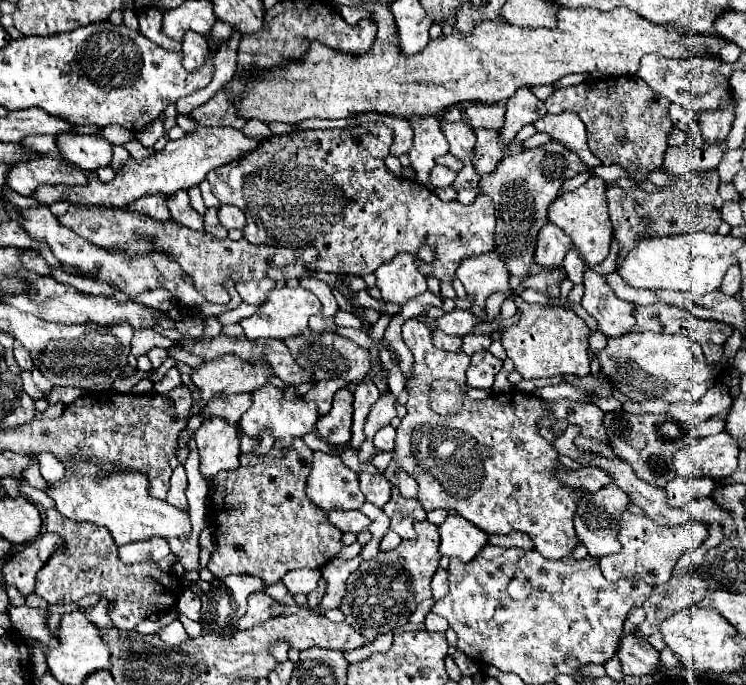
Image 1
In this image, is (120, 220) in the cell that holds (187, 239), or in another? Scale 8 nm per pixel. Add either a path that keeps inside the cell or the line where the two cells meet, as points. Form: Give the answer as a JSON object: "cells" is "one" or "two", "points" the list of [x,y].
{"cells":"one","points":[[182,241]]}

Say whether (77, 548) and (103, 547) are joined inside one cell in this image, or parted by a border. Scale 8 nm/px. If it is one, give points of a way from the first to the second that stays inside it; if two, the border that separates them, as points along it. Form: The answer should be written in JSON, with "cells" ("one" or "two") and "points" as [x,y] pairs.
{"cells":"one","points":[[90,550]]}

